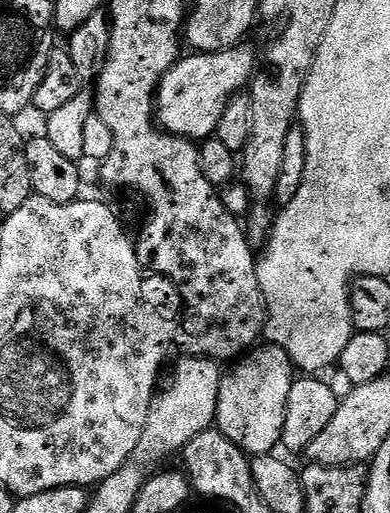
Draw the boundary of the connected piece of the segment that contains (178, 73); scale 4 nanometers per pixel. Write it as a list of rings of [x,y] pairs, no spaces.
[[[242,43],[232,49],[225,49],[222,53],[194,52],[189,55],[193,57],[182,56],[176,65],[172,65],[167,75],[161,78],[155,98],[155,117],[160,128],[166,133],[174,133],[176,137],[187,137],[194,143],[212,138],[230,101],[255,76],[259,57],[247,46],[248,44]]]

